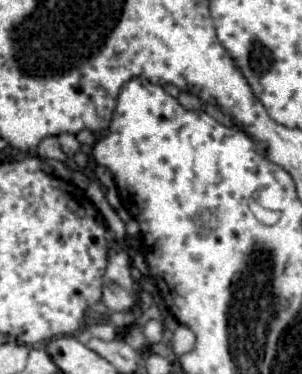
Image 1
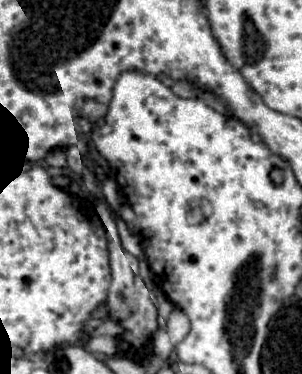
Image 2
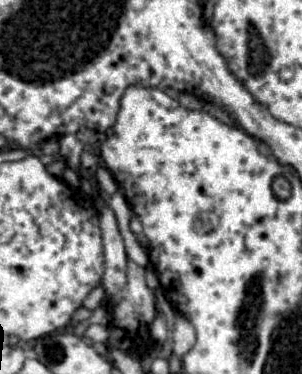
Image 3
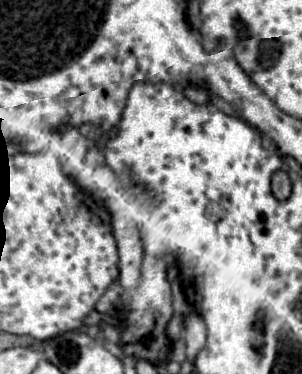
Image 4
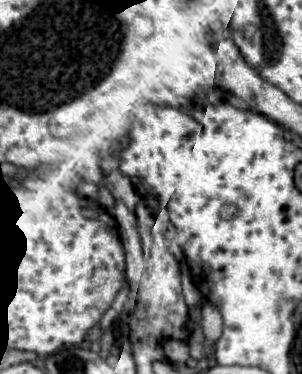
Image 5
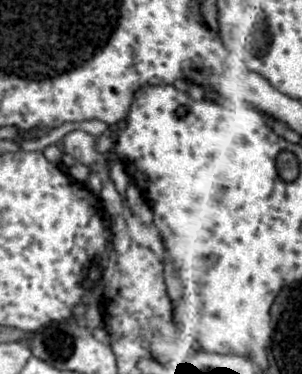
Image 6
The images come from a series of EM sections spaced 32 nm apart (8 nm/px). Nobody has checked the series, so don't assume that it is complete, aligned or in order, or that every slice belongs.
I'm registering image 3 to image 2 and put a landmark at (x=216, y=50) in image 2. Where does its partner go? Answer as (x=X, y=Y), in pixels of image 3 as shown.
(x=222, y=62)

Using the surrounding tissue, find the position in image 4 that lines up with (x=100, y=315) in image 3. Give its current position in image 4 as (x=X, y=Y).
(x=115, y=317)

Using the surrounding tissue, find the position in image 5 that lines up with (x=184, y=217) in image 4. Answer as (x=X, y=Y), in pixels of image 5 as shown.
(x=197, y=220)

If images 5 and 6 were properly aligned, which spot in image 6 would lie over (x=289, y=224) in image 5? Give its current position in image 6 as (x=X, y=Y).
(x=276, y=213)

